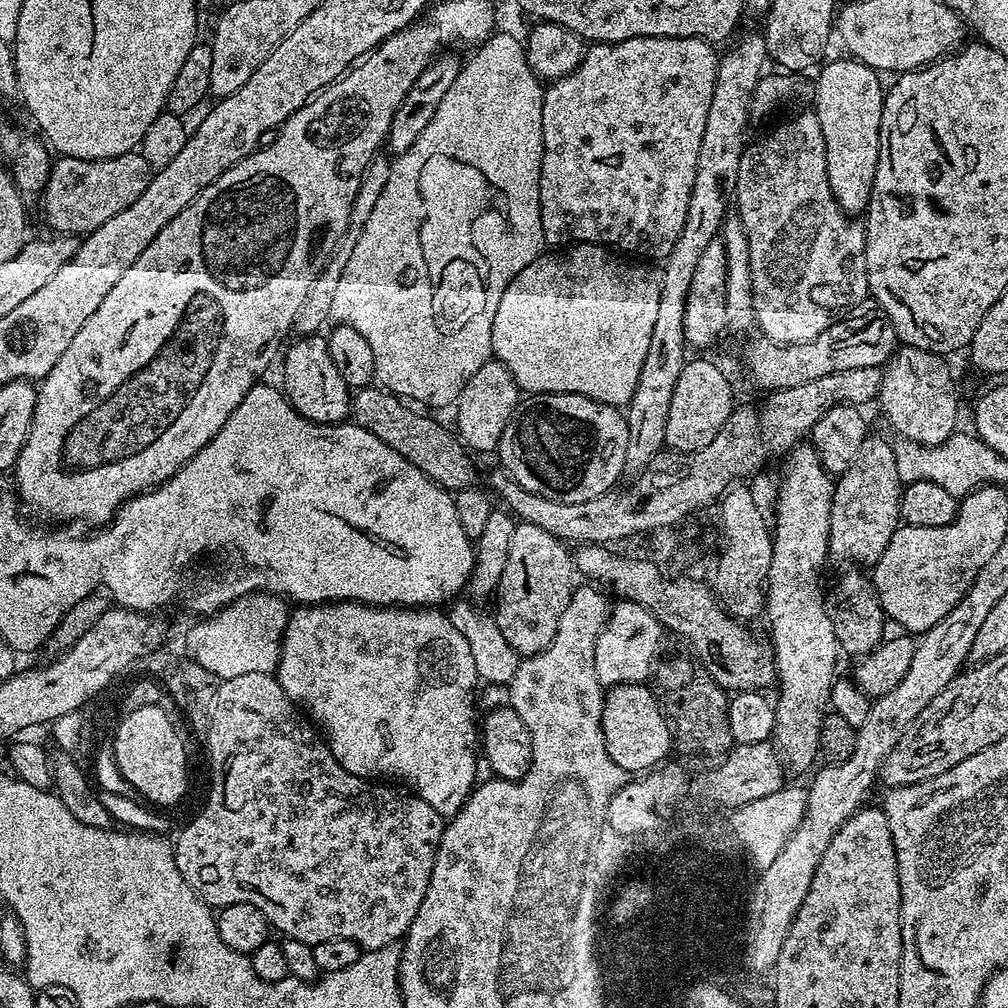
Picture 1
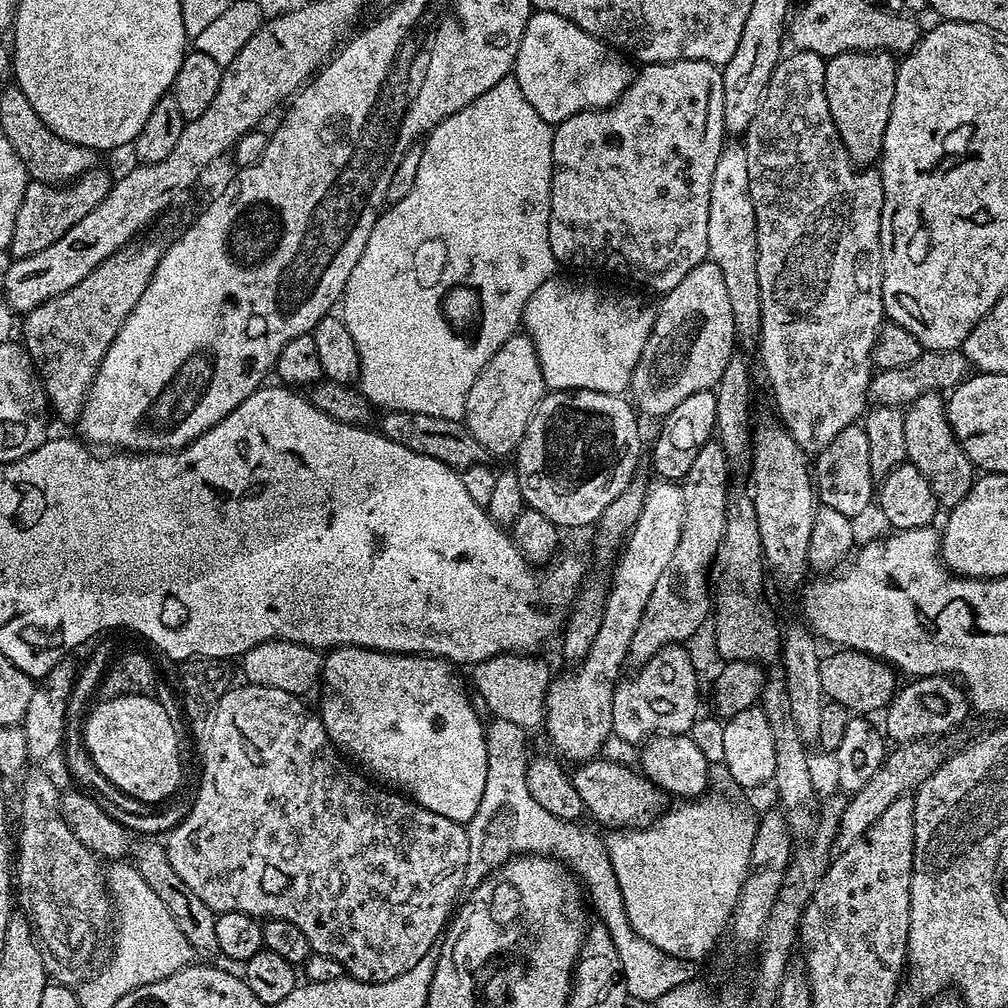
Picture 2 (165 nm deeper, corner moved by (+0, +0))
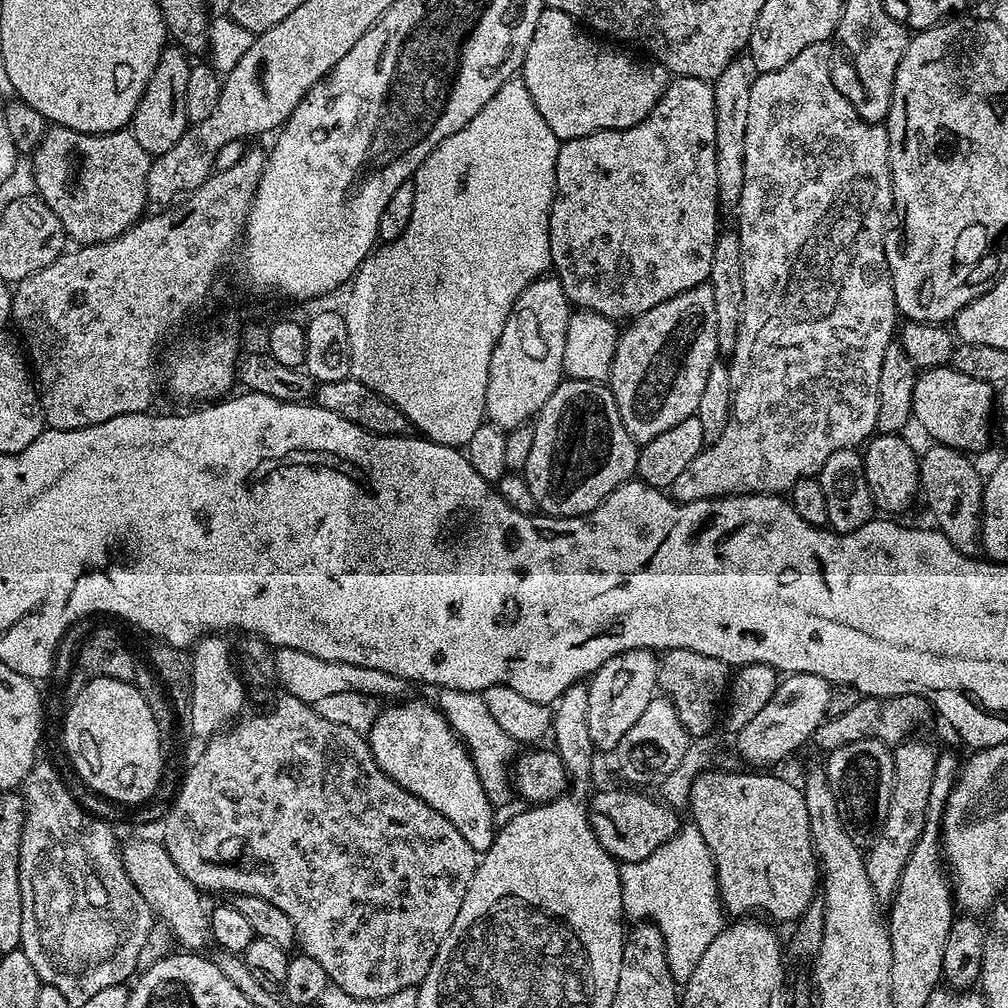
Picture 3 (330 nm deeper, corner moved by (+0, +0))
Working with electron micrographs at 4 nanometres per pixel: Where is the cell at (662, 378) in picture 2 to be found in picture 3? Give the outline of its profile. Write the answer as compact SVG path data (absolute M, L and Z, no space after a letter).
M707 282L694 286L646 310L625 328L616 342L610 387L626 434L642 446L698 410L710 366L718 362L720 352L714 290Z

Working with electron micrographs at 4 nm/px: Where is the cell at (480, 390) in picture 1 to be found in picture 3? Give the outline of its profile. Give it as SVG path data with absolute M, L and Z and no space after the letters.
M555 278L535 280L530 286L526 286L526 290L522 290L522 294L518 294L506 318L506 326L502 326L502 334L494 346L494 354L490 354L490 374L486 378L484 415L491 423L505 430L517 428L520 424L529 423L540 413L542 406L546 406L550 394L554 394L554 390L566 376L564 355L569 315L568 299L560 281Z

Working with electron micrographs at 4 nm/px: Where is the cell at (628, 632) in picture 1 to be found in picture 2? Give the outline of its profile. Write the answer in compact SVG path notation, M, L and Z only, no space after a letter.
M670 644L667 648L658 650L656 656L651 656L645 664L639 665L637 676L629 680L621 679L617 688L612 693L611 720L612 731L616 738L630 744L642 744L651 736L655 735L685 735L690 729L697 716L700 706L698 690L702 686L698 679L696 666L691 664L690 654L684 646Z

